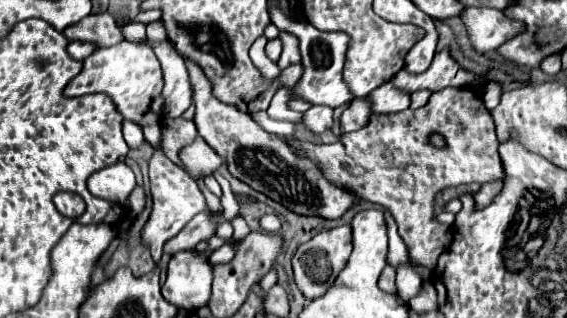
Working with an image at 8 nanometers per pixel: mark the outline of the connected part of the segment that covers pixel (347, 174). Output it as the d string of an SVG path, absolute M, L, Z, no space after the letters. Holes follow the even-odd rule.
M475 86L437 90L431 94L431 100L417 110L407 108L393 114L371 114L367 126L343 134L331 146L315 146L299 140L287 142L317 162L335 184L349 188L363 200L389 208L409 248L409 258L427 270L435 268L437 258L453 240L451 226L435 220L435 196L445 188L461 184L503 180L505 174L497 152L499 140L495 124L493 120L485 120L485 102ZM433 134L443 136L443 148L431 144Z

